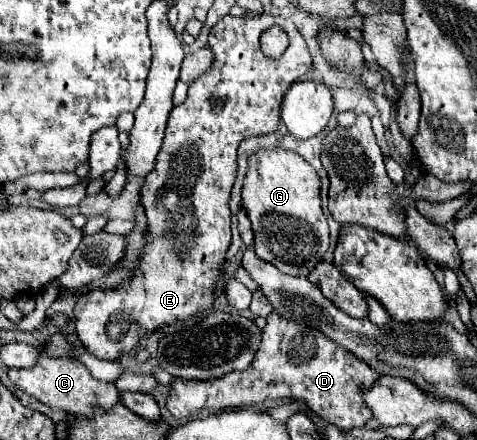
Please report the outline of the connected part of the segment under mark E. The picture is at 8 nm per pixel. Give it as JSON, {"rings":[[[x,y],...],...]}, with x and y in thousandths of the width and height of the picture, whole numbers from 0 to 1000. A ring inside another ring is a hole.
{"rings":[[[470,36],[440,68],[436,100],[449,118],[444,155],[398,191],[394,223],[356,255],[327,377],[306,395],[302,418],[294,423],[294,459],[306,482],[306,527],[285,609],[273,618],[268,636],[239,655],[189,655],[155,695],[159,759],[176,791],[210,818],[243,818],[289,786],[294,768],[398,718],[449,705],[453,641],[470,627],[474,573],[486,555],[482,432],[495,414],[495,341],[516,314],[558,309],[583,295],[591,214],[600,214],[621,177],[637,177],[654,159],[654,127],[637,86],[608,45],[587,36]],[[574,55],[608,73],[608,100],[583,136],[553,127],[545,114],[545,77]]]}

